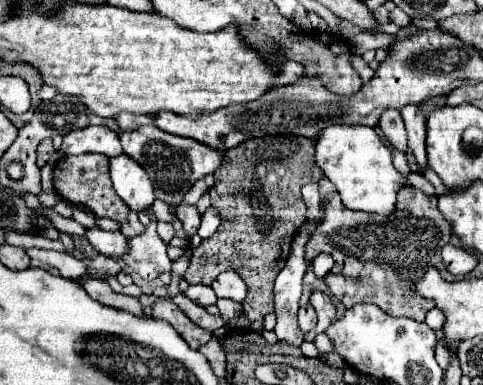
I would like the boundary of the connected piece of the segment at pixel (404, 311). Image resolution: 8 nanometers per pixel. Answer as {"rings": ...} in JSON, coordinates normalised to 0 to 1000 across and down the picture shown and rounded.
{"rings":[[[836,486],[824,501],[820,548],[799,564],[725,548],[708,532],[700,501],[679,501],[671,512],[671,569],[654,584],[654,605],[646,605],[646,626],[638,626],[638,647],[629,647],[634,678],[646,683],[658,657],[679,657],[712,694],[696,725],[671,719],[671,735],[712,797],[770,787],[812,823],[878,834],[882,813],[899,803],[903,787],[870,771],[853,740],[878,719],[886,688],[903,694],[923,730],[936,730],[936,714],[915,699],[911,673],[915,621],[923,621],[923,574],[911,553],[890,553],[907,548],[894,543],[903,538],[903,522],[903,506],[878,506],[870,491]]]}

